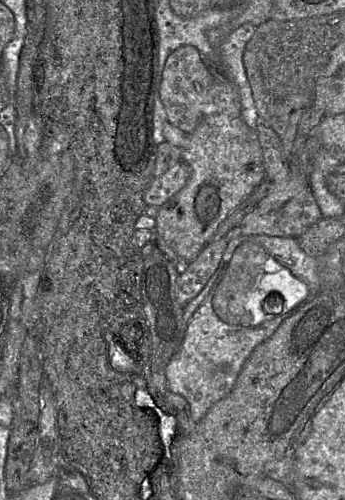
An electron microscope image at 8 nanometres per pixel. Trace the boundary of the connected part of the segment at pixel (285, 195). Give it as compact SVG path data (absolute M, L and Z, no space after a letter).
M317 137L302 138L301 146L289 157L288 176L282 181L270 181L266 196L227 233L225 238L229 241L235 237L256 234L298 238L320 220L322 213L310 186L310 173L313 169L313 156L322 147Z

